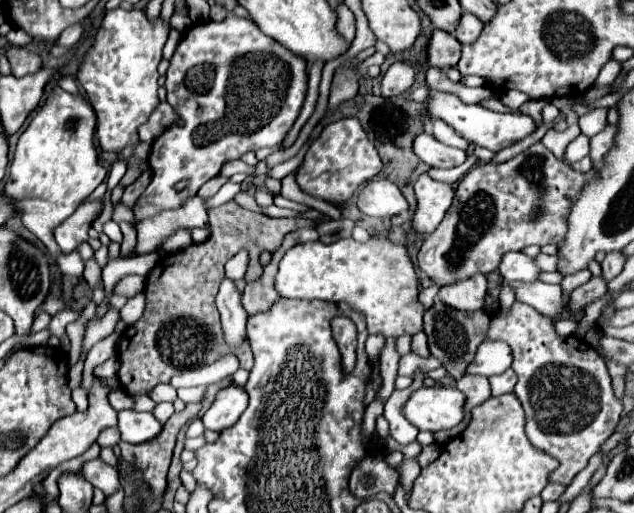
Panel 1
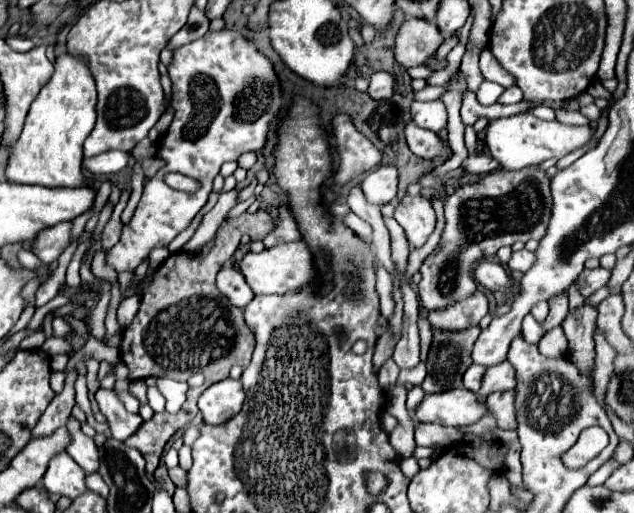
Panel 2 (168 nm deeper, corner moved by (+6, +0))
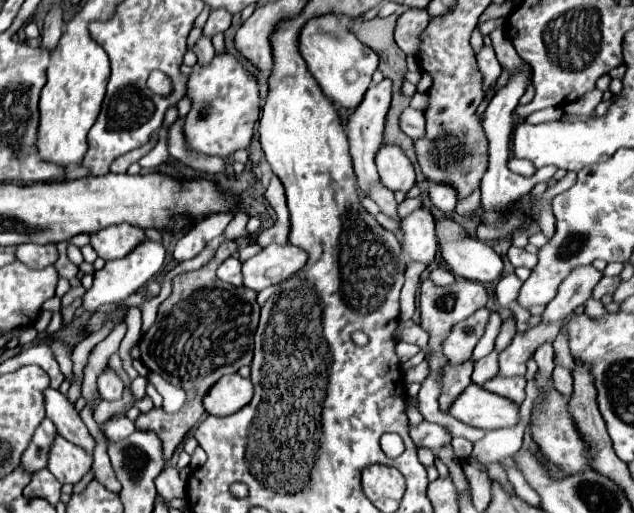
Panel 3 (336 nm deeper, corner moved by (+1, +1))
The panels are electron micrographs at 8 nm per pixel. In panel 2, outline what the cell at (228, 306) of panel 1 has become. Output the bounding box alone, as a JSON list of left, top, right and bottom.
[216,265,254,309]

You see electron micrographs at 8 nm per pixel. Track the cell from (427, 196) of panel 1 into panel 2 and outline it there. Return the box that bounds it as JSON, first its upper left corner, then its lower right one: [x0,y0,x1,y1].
[394,195,436,247]

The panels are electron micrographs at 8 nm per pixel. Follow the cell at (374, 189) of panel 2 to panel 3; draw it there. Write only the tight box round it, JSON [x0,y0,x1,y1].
[375,146,415,192]

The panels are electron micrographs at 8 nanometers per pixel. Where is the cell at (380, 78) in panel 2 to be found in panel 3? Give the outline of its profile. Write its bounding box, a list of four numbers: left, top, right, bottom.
[347,78,391,196]

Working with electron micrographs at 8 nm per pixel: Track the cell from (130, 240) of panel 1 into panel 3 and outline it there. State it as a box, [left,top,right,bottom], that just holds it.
[131,376,147,400]

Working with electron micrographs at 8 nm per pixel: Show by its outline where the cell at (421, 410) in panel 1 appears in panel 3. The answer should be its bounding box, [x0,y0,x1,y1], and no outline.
[447,384,519,430]

